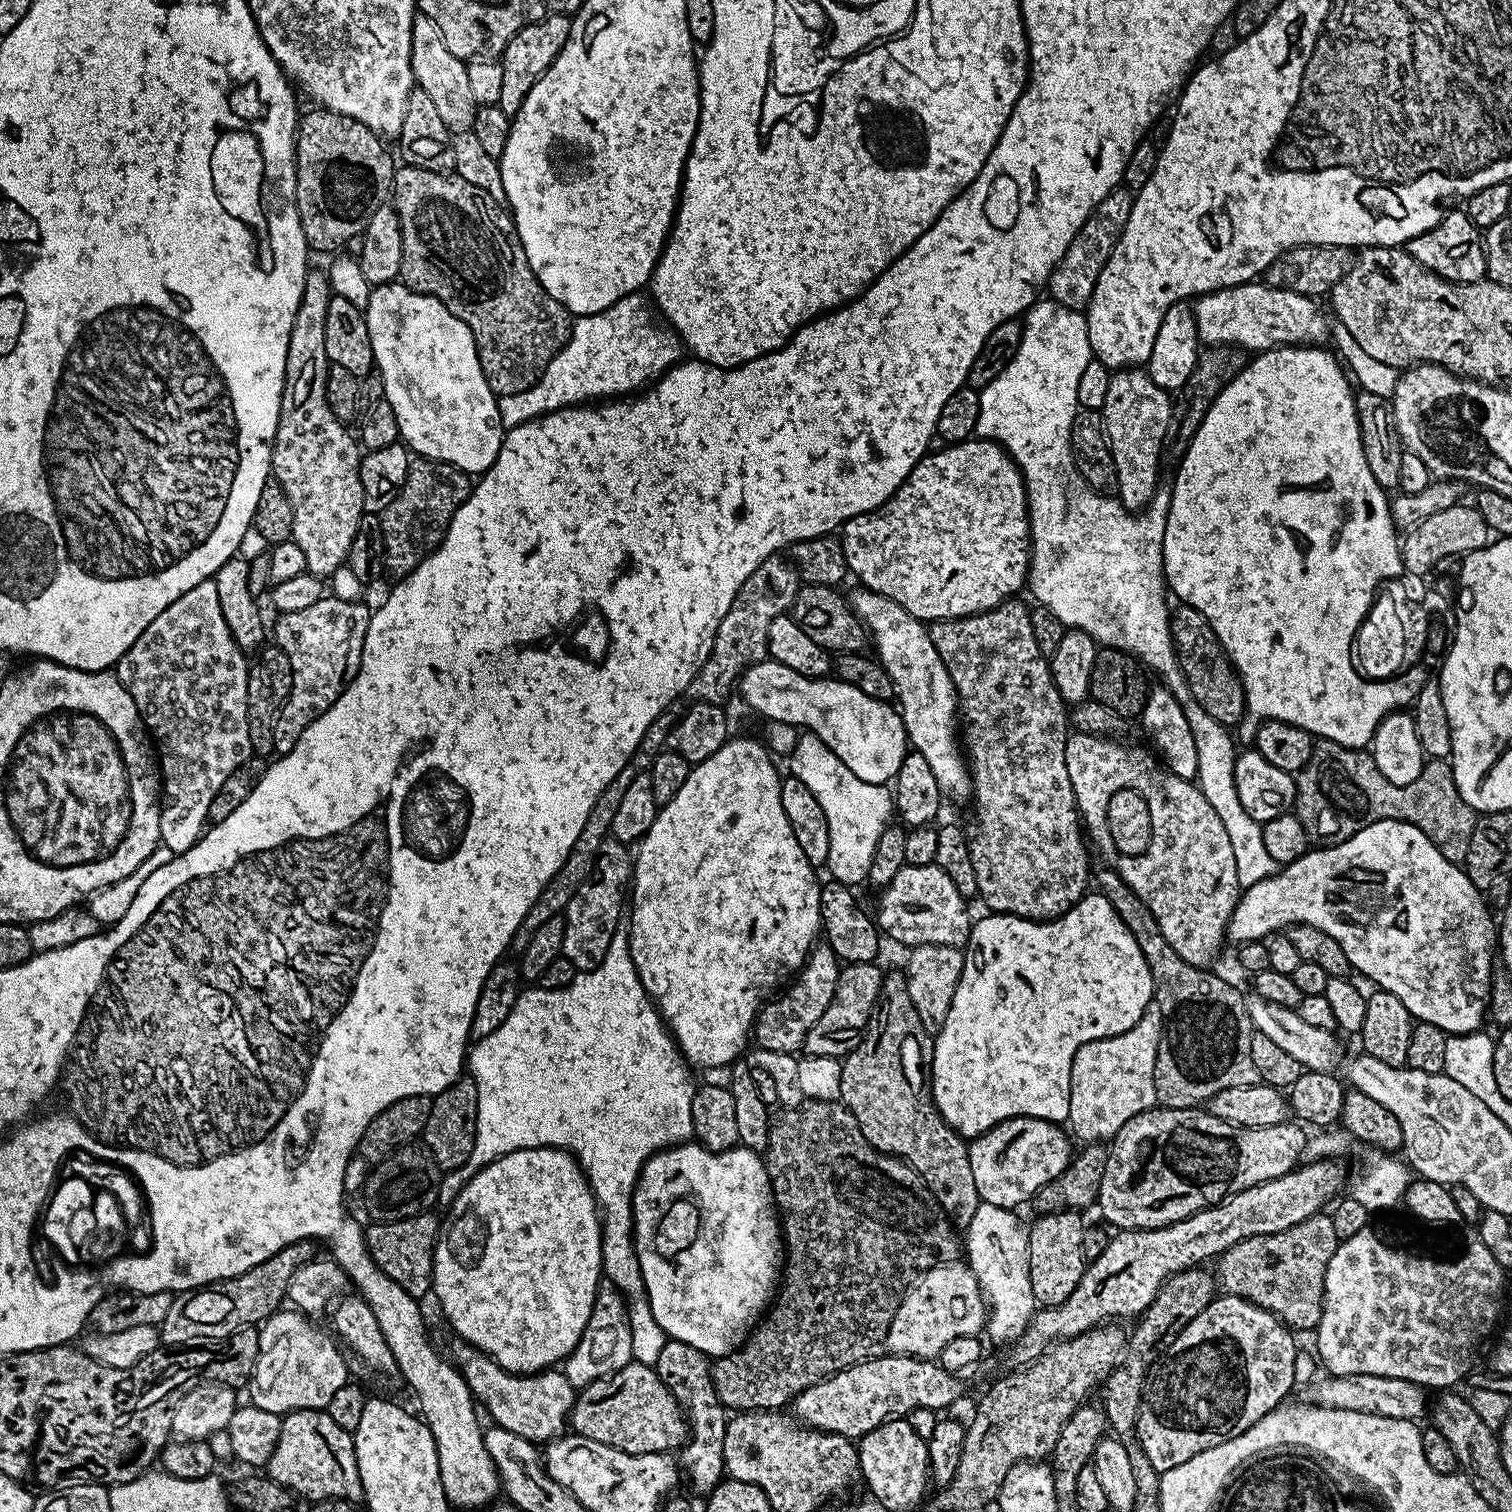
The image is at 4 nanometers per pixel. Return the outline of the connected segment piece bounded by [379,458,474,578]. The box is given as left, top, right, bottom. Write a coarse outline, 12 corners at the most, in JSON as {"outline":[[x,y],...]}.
{"outline":[[423,458],[379,513],[384,567],[407,576],[441,544],[473,487]]}

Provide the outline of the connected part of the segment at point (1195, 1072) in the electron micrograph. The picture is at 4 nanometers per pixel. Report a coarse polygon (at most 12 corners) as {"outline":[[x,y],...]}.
{"outline":[[1115,867],[1094,884],[1134,934],[1164,1031],[1161,1108],[1261,1083],[1245,993],[1190,966]]}

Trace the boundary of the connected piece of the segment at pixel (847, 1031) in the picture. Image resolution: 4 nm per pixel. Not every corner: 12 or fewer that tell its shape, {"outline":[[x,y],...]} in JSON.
{"outline":[[848,962],[804,1056],[843,1058],[876,1010],[879,963]]}

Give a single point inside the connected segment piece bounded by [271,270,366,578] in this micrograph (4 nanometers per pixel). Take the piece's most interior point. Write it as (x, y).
(314, 458)

